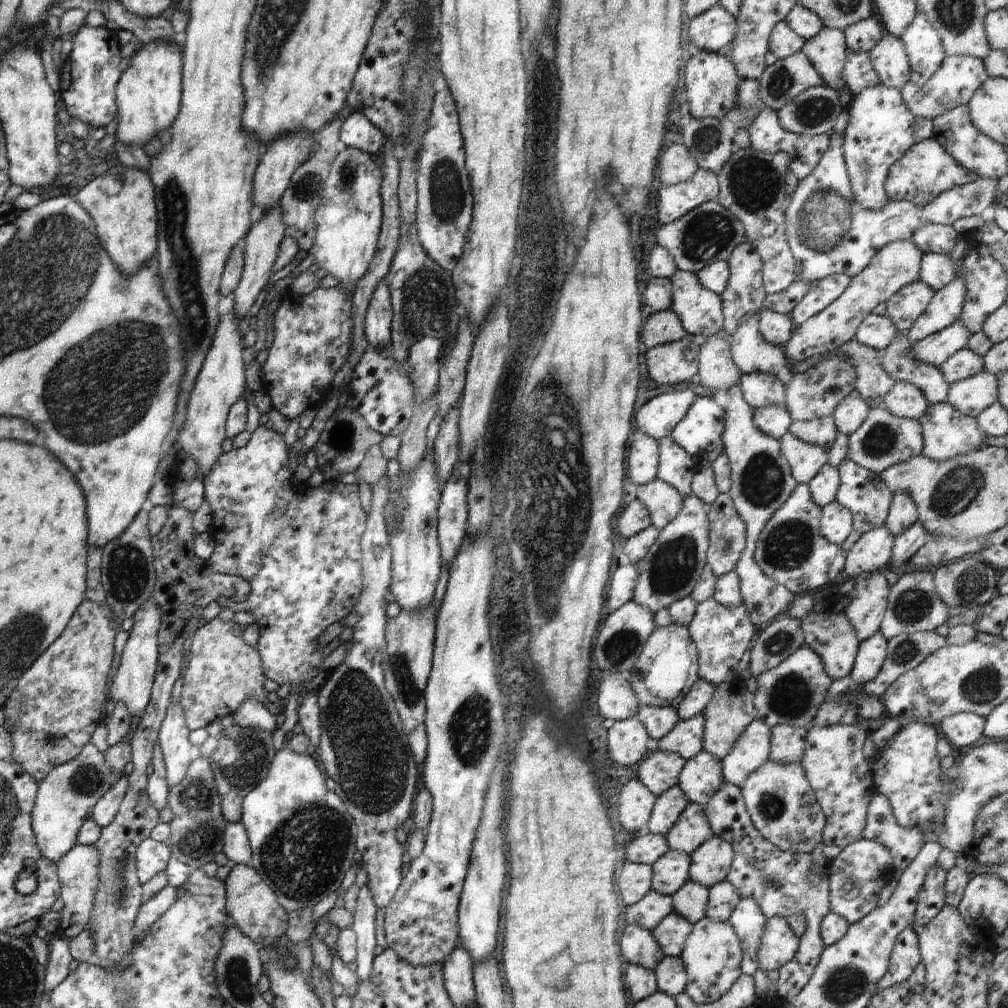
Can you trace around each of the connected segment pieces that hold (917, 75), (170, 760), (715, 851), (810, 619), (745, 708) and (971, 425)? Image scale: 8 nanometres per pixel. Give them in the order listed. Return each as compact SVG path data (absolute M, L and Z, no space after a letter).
M916 13L900 39L910 63L910 83L916 86L926 84L947 57L940 36L924 14Z
M171 704L162 721L157 742L163 752L166 767L166 784L174 788L180 784L188 766L199 757L200 751L188 739L184 710L179 704Z
M712 836L690 855L689 878L704 888L712 888L715 884L726 881L733 858L732 846L722 838Z
M827 587L821 591L823 597L813 604L810 614L802 619L802 632L805 638L805 646L810 647L824 663L824 672L833 681L847 677L853 669L857 650L860 644L850 620L844 614L844 604L840 602L840 596L836 596L836 587Z
M743 678L716 685L716 690L710 704L703 710L705 718L702 748L708 754L716 756L718 760L724 760L730 749L750 722L757 718L756 707L753 703L754 695L746 687Z
M949 402L929 404L928 410L924 412L924 416L918 419L918 422L922 425L922 456L930 458L930 460L944 462L944 460L952 460L962 454L966 456L972 450L980 450L986 446L986 444L984 445L986 435L980 430L977 420L971 416L964 416Z

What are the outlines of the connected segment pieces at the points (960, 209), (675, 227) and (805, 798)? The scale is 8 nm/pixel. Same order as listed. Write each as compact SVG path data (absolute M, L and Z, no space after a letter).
M830 132L830 144L814 172L798 181L784 211L786 236L796 262L796 280L786 290L767 294L764 309L790 315L808 292L808 286L832 274L858 276L872 262L879 250L891 242L911 240L912 234L925 224L952 225L966 216L980 216L990 206L998 186L997 178L980 178L964 186L950 188L930 204L890 201L880 210L868 210L856 204L850 188L843 155L843 137Z
M710 201L687 212L682 218L662 225L656 232L657 245L666 248L674 258L675 265L692 274L714 262L727 261L732 251L746 240L740 220L717 201Z
M764 762L742 785L741 793L754 828L776 848L792 854L812 854L823 844L826 817L801 764Z

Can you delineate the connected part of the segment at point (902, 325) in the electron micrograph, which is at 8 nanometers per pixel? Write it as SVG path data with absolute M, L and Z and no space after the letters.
M918 280L895 292L894 296L886 302L886 312L892 320L892 324L900 333L907 333L910 327L928 308L930 300L934 298L936 291L930 288L924 281Z

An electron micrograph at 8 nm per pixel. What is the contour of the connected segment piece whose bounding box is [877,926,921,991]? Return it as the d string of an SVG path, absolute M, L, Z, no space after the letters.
M906 926L894 940L892 954L890 954L889 965L886 974L878 982L877 990L912 980L914 968L921 962L919 951L918 929Z

